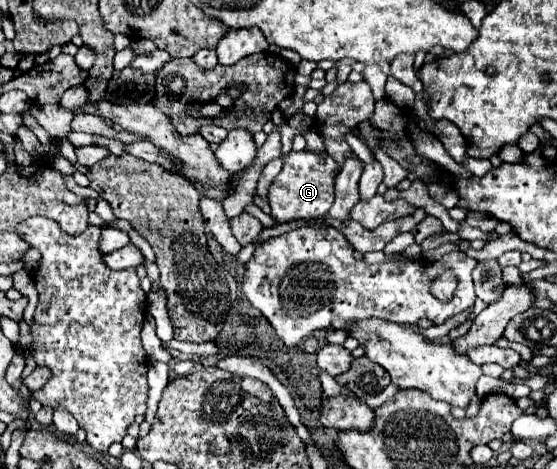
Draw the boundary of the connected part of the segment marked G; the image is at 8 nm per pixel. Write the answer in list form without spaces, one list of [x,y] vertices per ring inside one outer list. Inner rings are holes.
[[[310,150],[290,152],[282,158],[284,166],[280,174],[268,188],[268,200],[272,214],[278,222],[290,222],[296,218],[316,218],[328,214],[334,202],[334,178],[338,174],[338,164],[328,154],[314,154]]]

